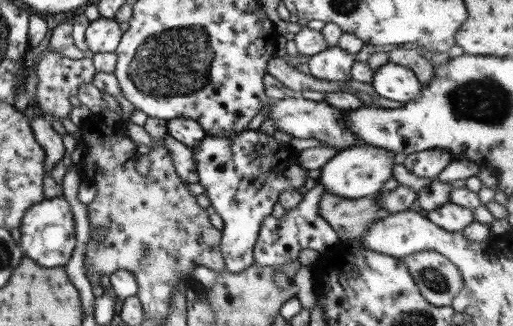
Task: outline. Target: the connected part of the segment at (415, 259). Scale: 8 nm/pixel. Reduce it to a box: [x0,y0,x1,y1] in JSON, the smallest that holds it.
[403,250,465,307]

